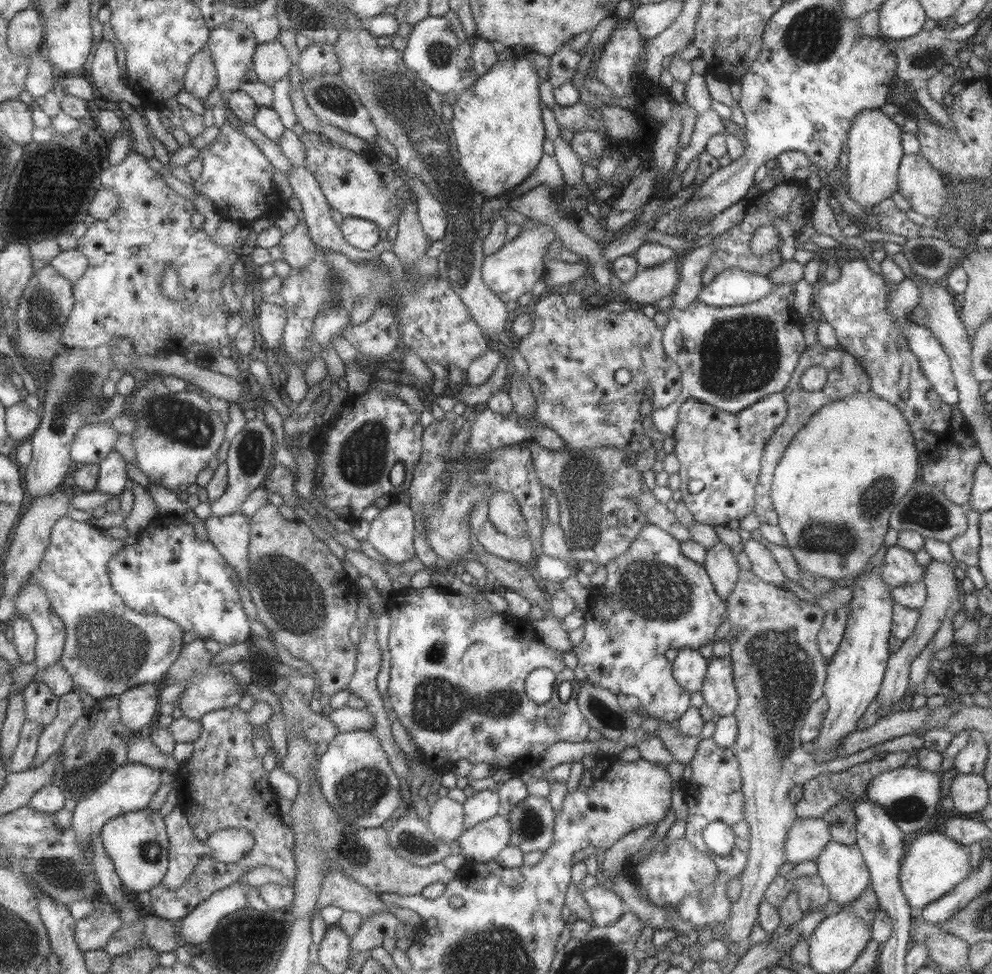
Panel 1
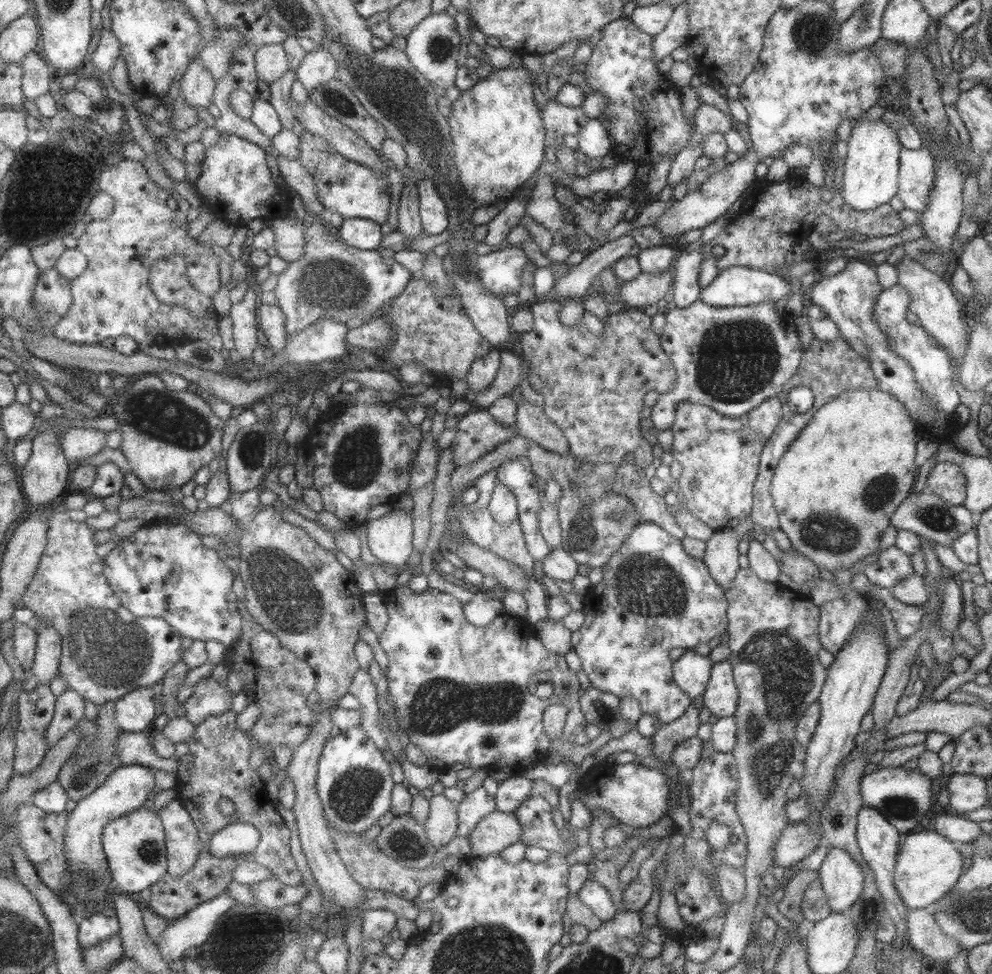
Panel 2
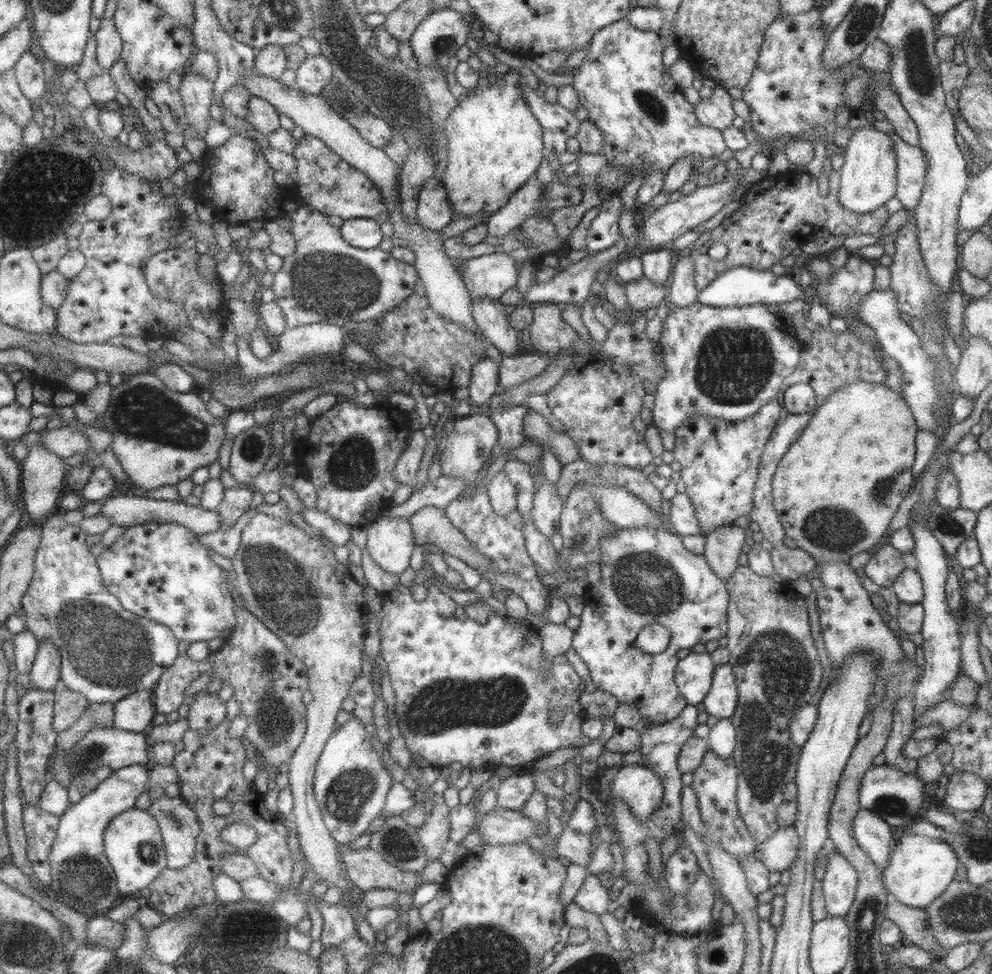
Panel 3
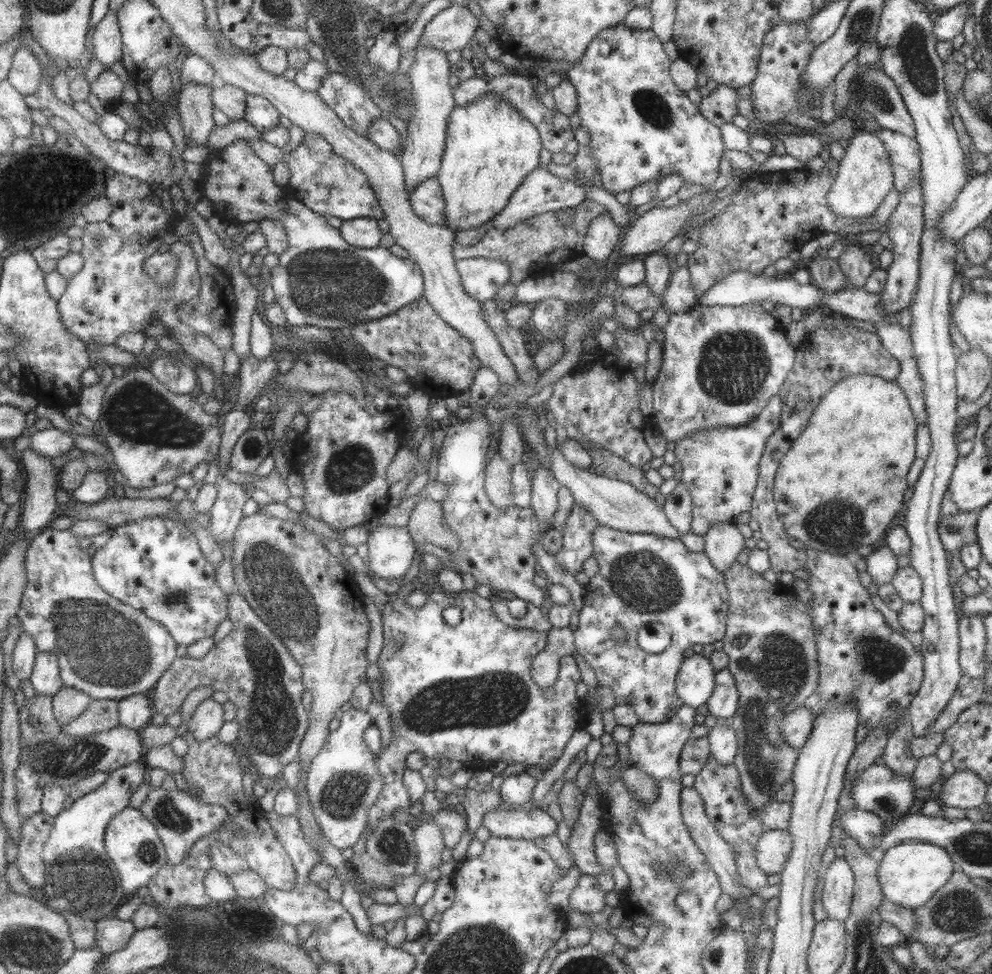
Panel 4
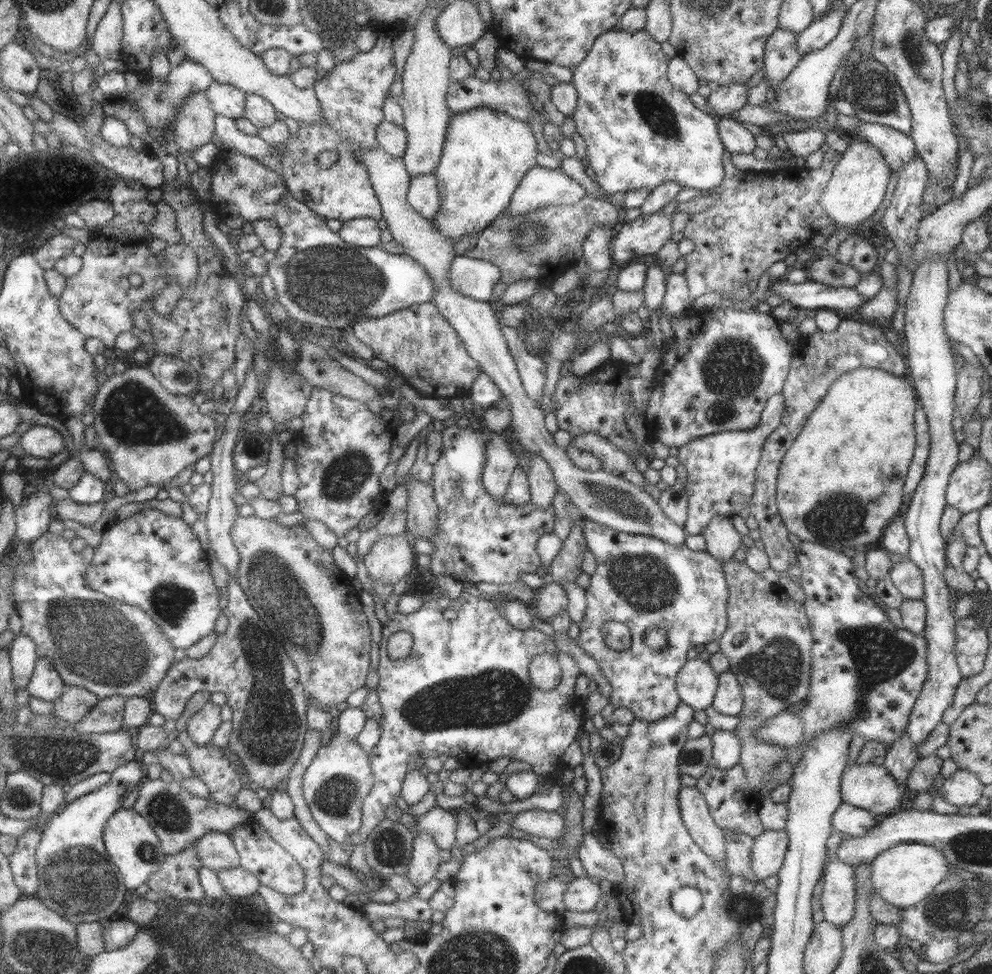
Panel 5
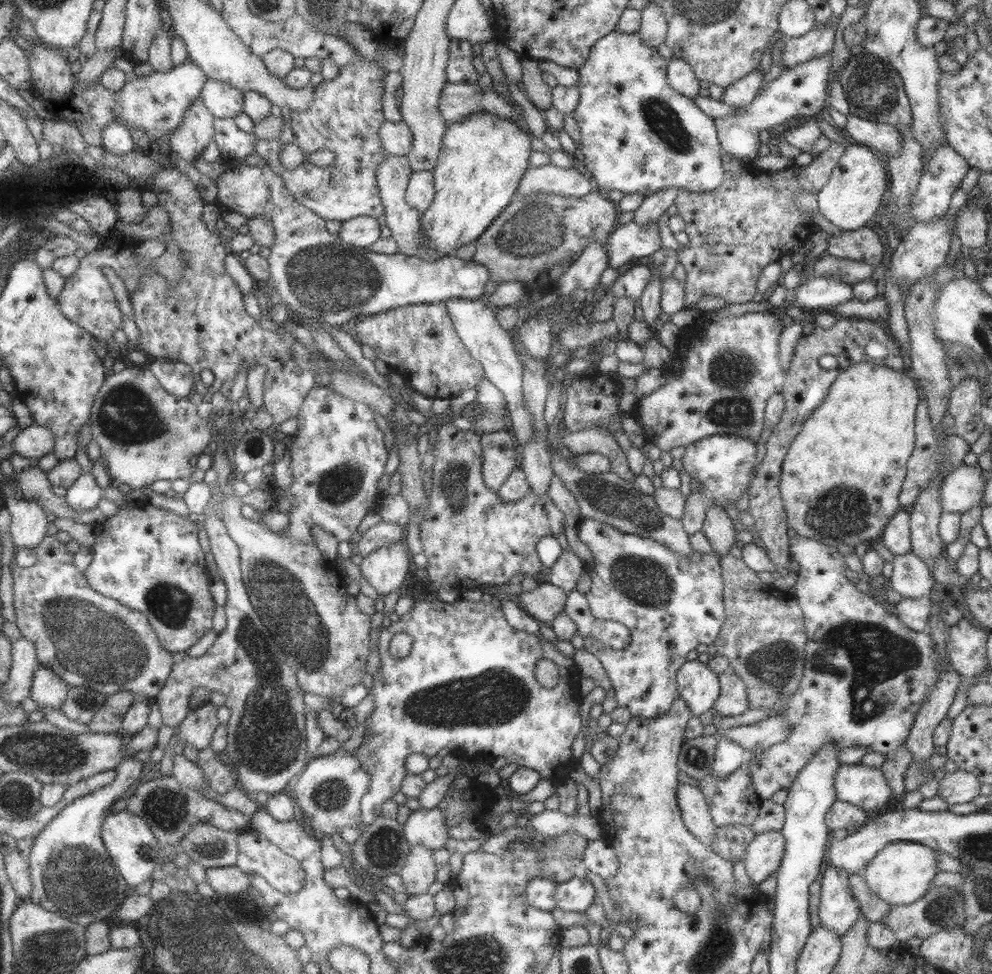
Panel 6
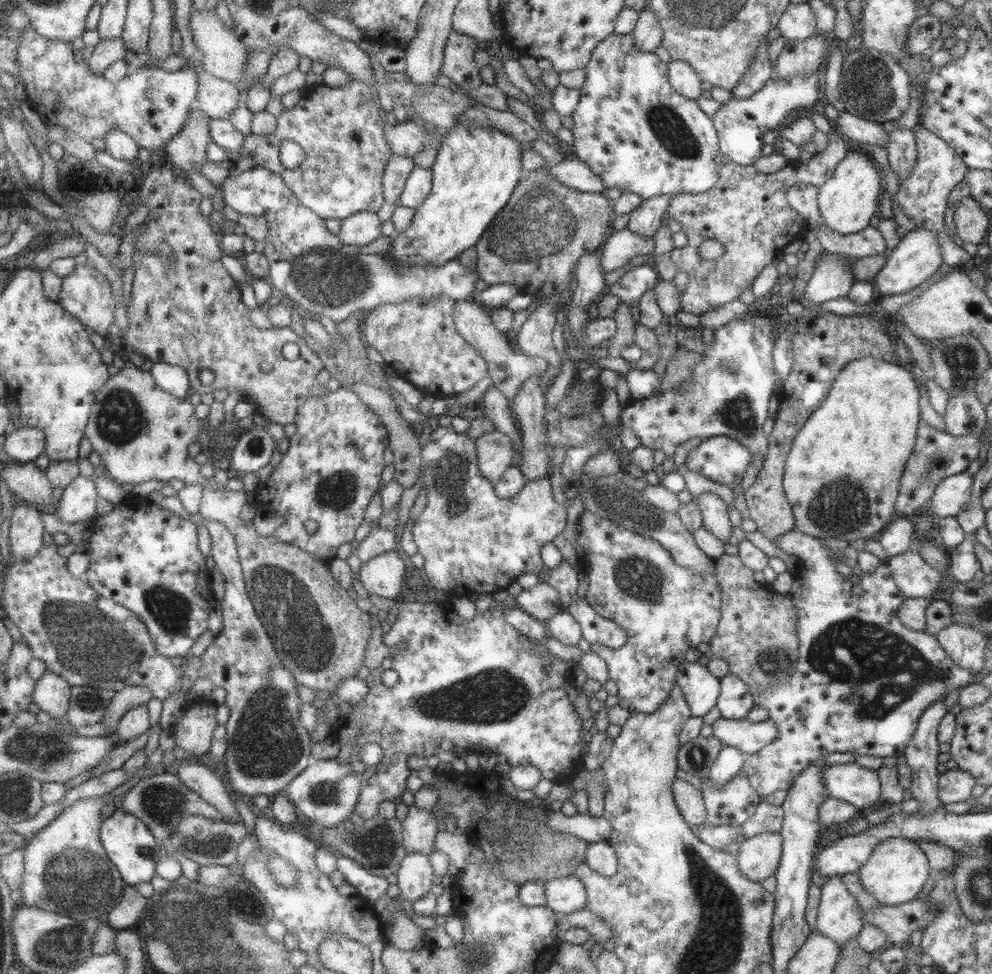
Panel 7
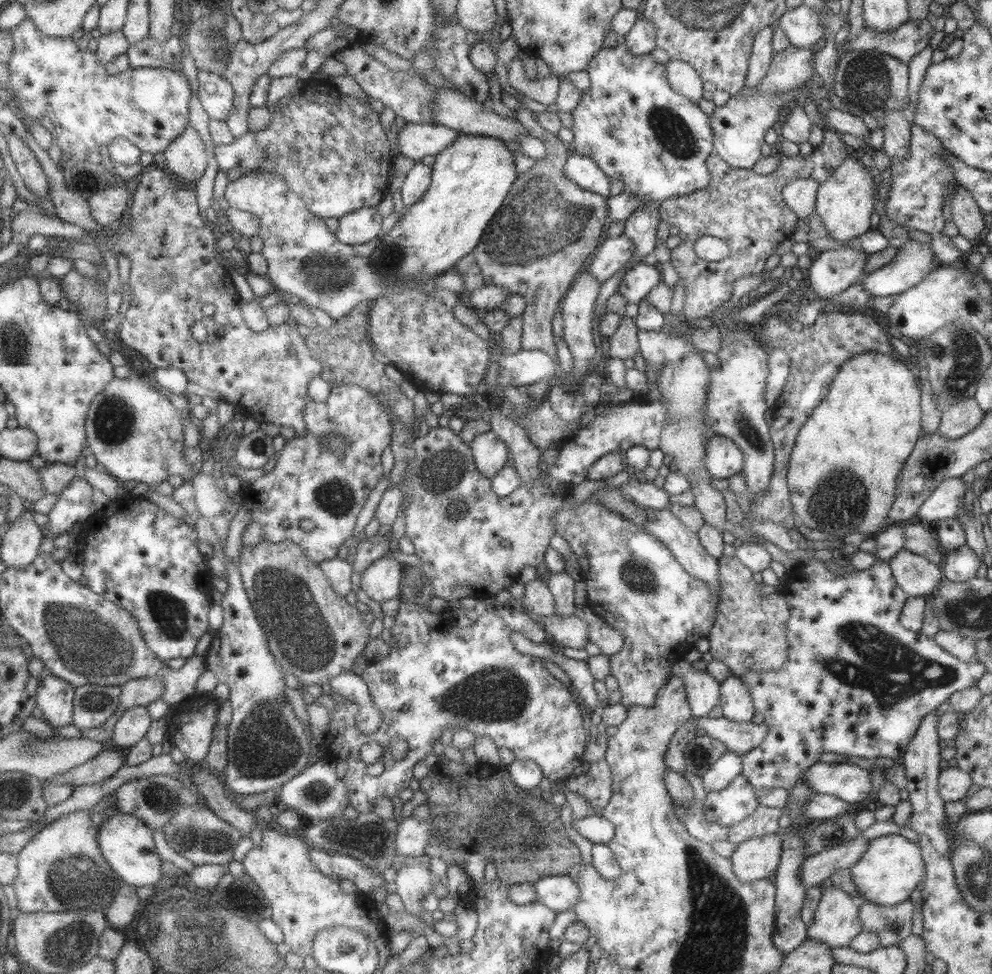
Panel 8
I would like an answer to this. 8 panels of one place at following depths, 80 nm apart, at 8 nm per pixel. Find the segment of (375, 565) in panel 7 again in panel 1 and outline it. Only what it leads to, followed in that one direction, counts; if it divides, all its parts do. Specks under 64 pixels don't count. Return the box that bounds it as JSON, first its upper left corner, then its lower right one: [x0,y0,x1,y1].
[366,502,414,562]

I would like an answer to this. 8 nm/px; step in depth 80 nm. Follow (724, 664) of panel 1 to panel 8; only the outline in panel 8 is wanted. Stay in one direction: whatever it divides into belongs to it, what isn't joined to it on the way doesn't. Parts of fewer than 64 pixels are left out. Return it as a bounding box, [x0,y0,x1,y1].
[720,674,756,722]

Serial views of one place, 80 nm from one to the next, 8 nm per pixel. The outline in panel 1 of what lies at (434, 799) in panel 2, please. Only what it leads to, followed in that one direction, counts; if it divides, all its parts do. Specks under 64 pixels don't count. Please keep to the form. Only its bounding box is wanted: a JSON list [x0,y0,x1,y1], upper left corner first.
[426,796,463,843]

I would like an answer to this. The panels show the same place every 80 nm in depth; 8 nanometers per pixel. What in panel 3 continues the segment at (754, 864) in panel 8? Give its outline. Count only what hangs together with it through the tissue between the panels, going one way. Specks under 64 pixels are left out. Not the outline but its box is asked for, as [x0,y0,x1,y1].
[757,825,799,874]

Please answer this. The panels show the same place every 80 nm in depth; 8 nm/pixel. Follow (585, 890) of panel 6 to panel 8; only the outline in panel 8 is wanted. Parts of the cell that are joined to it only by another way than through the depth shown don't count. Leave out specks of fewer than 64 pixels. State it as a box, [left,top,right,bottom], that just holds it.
[533,875,579,913]

